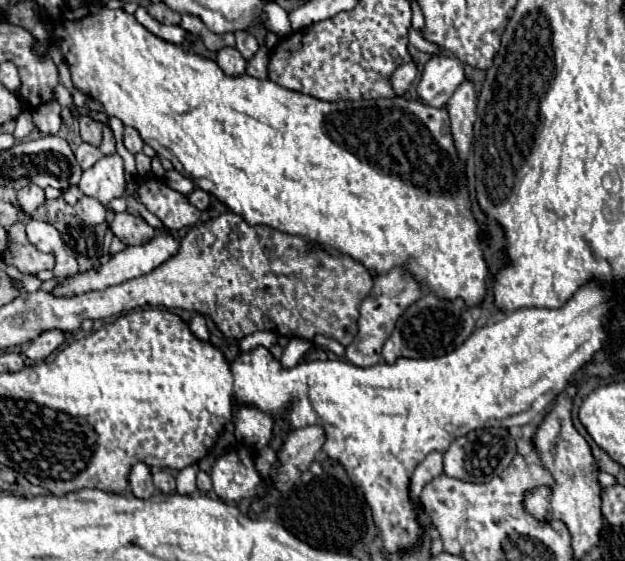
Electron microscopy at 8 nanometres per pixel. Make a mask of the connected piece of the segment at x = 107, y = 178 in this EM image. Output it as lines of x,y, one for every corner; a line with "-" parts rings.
115,152
103,156
93,168
85,170
79,188
83,194
97,198
101,204
107,204
113,198
125,196
125,166
123,158

